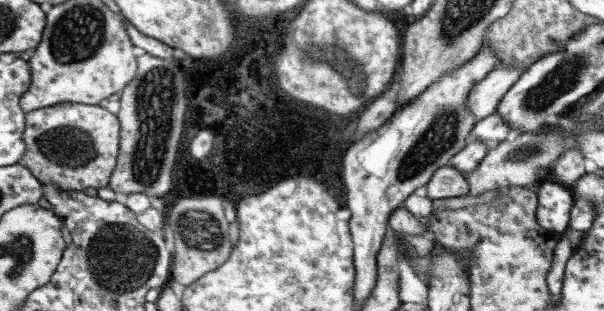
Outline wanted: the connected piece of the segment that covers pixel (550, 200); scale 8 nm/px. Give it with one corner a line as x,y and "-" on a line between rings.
541,180
534,185
537,207
536,221
546,231
562,232
567,226
568,215
574,198
567,188
550,180

